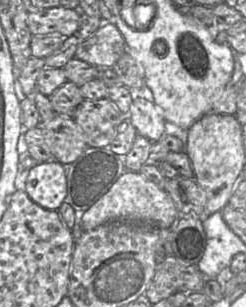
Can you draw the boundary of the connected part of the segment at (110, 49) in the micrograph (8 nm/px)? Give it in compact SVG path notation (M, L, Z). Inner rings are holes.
M102 21L92 36L79 42L75 56L96 67L111 67L124 52L125 43L118 27Z

